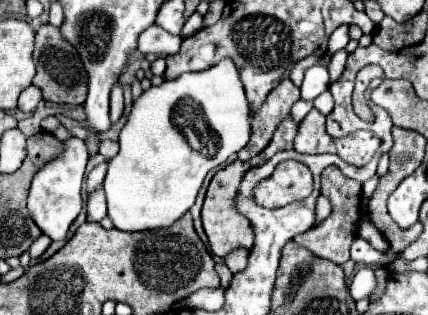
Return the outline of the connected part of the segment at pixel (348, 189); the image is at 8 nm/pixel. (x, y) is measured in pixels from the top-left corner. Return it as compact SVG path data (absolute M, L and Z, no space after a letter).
M337 166L325 168L323 174L321 174L321 194L325 198L329 198L333 210L331 210L327 220L323 220L319 226L303 232L301 236L295 236L293 240L299 246L311 250L319 258L331 260L335 264L345 264L349 260L349 246L351 246L351 242L359 234L359 224L361 224L361 190L363 190L363 184L355 182L355 180L349 180L349 178L343 178L343 174L341 174L341 170Z

